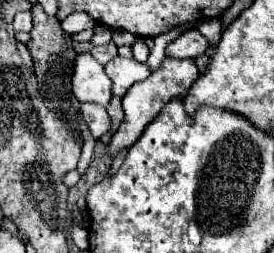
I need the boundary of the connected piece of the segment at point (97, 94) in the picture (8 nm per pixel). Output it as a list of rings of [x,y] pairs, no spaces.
[[[89,53],[77,55],[73,75],[73,95],[81,103],[95,103],[107,107],[111,101],[111,79],[103,65],[99,65]]]

